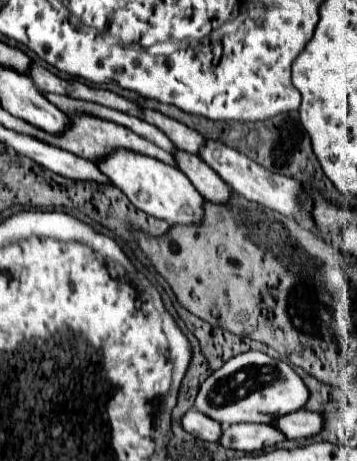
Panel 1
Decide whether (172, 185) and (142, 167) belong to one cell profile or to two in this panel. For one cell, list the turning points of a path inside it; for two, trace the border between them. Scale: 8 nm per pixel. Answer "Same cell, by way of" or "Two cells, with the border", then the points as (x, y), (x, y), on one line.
Same cell, by way of (159, 175)

